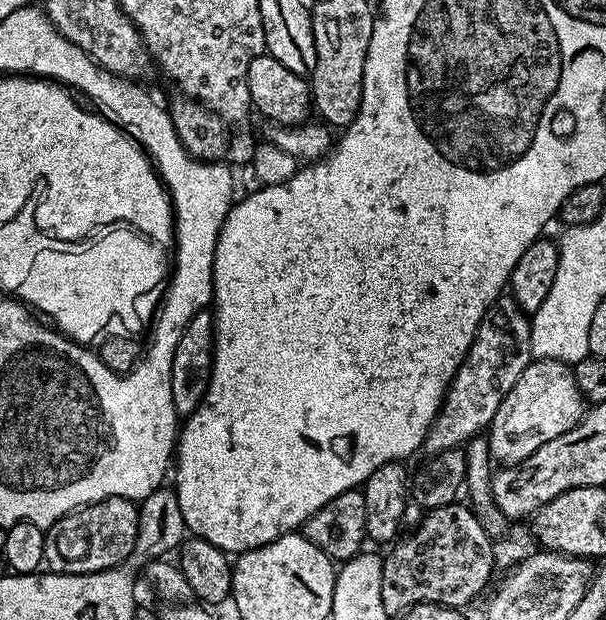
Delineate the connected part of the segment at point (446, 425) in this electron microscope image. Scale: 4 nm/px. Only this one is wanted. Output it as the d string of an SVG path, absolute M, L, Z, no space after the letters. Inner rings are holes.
M503 294L494 302L485 317L479 322L475 338L471 342L465 361L459 366L455 378L445 392L445 401L441 403L439 414L429 428L424 443L424 451L429 456L441 451L461 448L474 436L482 435L499 410L499 402L507 398L511 386L519 382L519 374L530 362L531 330L530 317L521 309L520 303L512 300L509 294Z

